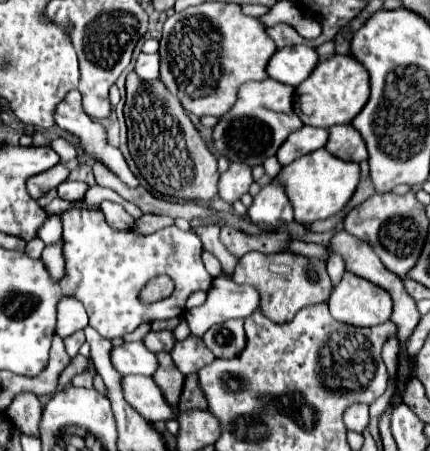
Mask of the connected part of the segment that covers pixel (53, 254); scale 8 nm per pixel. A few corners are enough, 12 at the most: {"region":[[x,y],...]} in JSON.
{"region":[[63,242],[45,246],[41,258],[54,281],[65,272]]}

